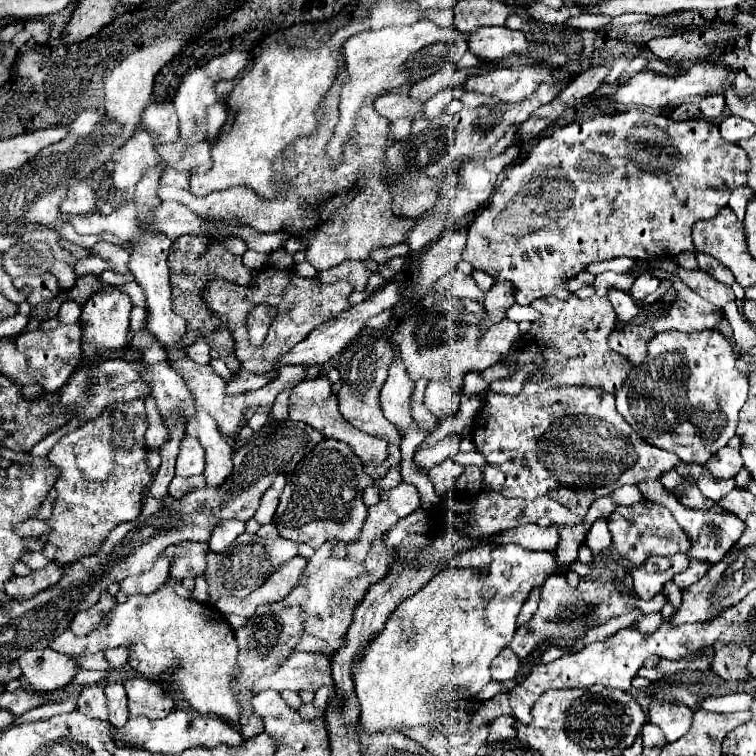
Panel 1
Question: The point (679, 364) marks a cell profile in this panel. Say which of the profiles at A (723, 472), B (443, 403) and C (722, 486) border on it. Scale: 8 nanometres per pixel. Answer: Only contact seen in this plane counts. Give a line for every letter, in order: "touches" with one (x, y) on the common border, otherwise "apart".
A: touches (715, 453)
B: apart
C: touches (692, 462)

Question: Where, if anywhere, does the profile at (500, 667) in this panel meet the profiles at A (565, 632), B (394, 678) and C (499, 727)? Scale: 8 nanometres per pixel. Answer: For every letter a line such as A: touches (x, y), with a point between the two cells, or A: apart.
A: touches (515, 653)
B: touches (493, 659)
C: apart

